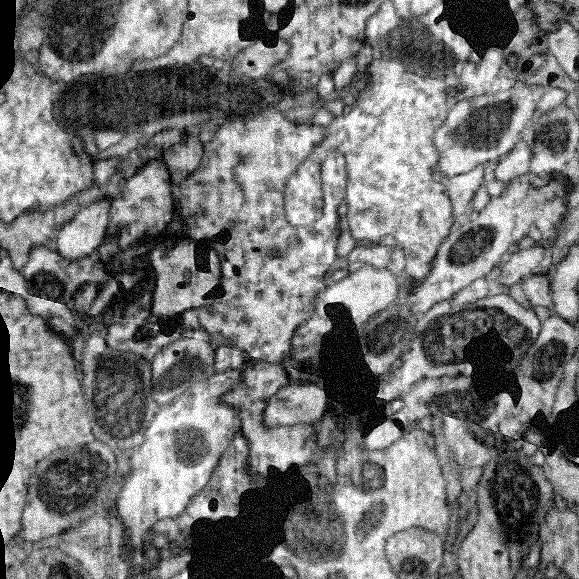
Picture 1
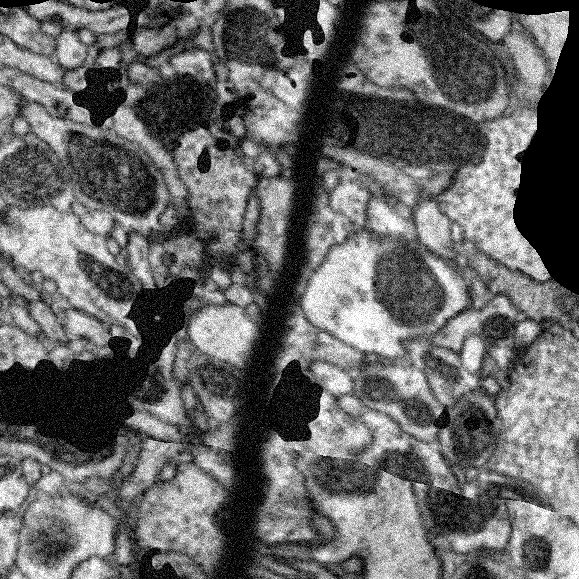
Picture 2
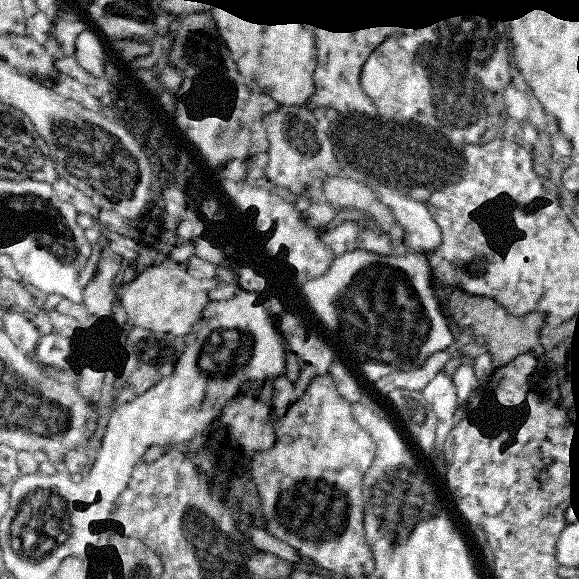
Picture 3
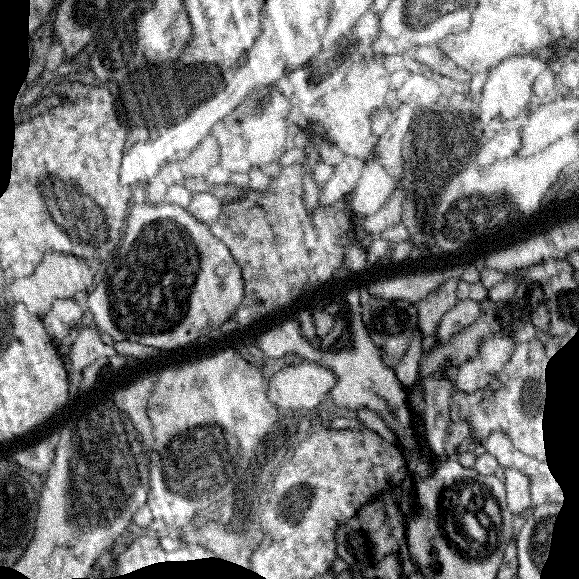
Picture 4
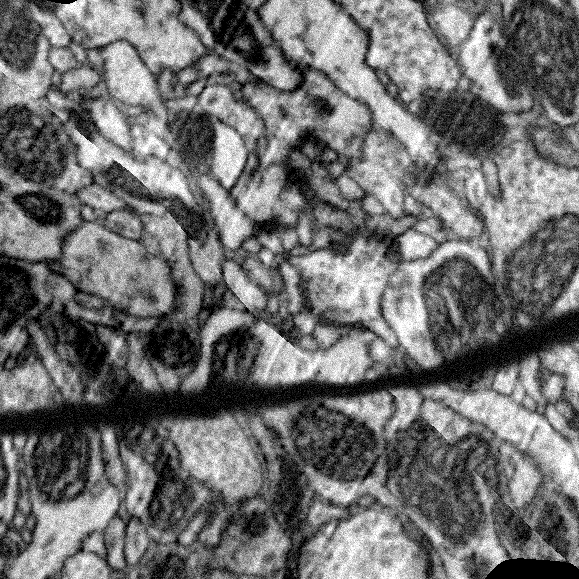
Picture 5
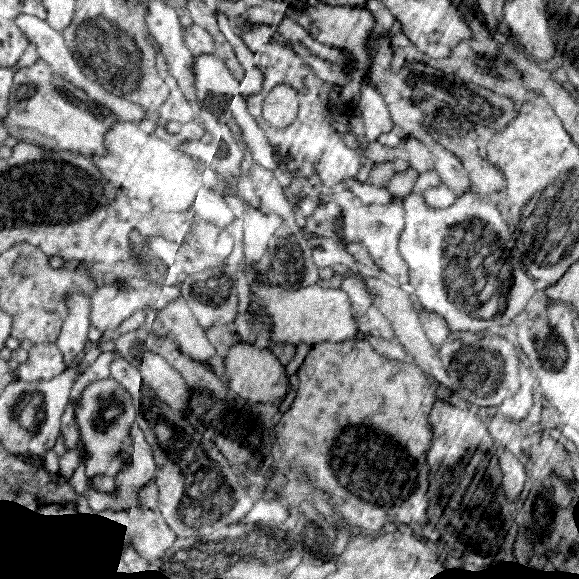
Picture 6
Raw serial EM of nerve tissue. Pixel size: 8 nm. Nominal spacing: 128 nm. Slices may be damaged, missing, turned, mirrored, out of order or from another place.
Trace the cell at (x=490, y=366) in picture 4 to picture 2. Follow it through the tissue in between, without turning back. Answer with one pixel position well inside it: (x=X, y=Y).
(x=49, y=327)

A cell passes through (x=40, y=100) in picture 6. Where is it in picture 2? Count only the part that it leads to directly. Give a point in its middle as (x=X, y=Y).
(x=44, y=240)

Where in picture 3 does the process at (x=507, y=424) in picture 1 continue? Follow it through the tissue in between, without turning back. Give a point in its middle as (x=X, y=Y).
(x=24, y=461)

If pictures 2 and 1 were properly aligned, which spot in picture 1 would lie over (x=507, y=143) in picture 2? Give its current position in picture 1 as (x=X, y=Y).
(x=41, y=104)

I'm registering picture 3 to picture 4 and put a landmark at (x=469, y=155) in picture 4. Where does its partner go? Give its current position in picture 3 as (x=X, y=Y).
(x=128, y=125)

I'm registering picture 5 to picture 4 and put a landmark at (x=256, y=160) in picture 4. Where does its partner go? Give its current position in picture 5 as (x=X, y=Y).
(x=369, y=182)

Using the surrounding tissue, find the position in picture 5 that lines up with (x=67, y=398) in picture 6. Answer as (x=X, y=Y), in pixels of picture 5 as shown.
(x=18, y=446)

